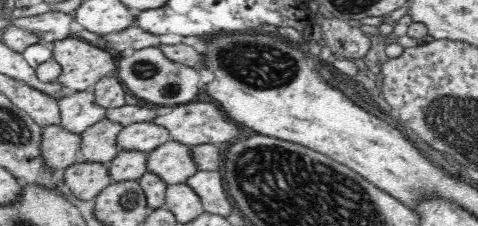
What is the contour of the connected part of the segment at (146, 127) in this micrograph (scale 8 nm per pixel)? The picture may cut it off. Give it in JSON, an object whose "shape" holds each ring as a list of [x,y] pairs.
{"shape":[[[153,121],[136,122],[124,126],[117,135],[119,149],[137,149],[146,154],[170,140],[172,140],[170,132]]]}

